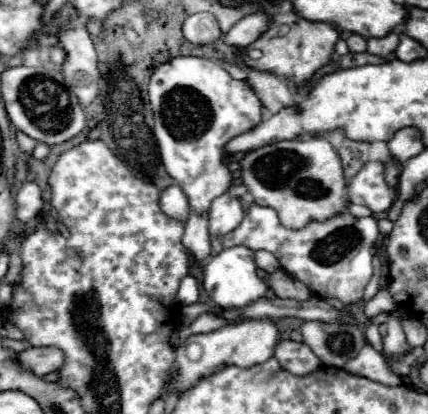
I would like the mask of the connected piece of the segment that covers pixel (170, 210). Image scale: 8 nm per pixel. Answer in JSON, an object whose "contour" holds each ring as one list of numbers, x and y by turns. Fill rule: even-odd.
{"contour":[[171,185,167,187,165,191,161,191,161,201,159,201,161,209,165,215,177,219,177,221,187,221,189,217,189,201,187,201,187,195,177,187,177,185]]}

